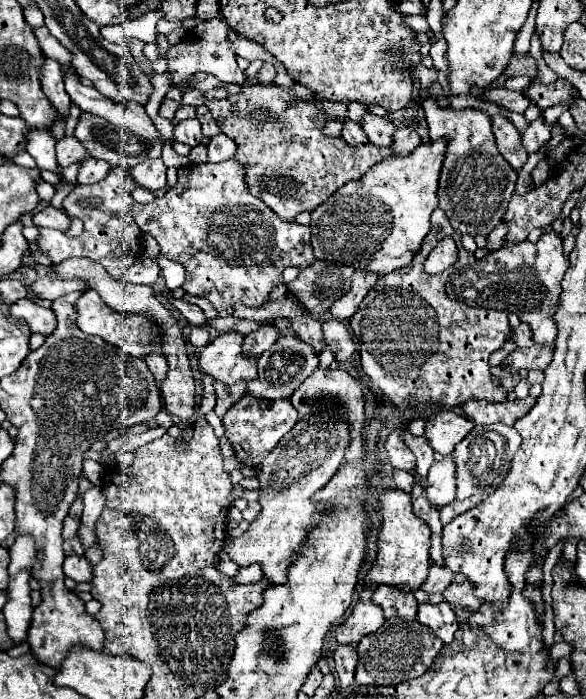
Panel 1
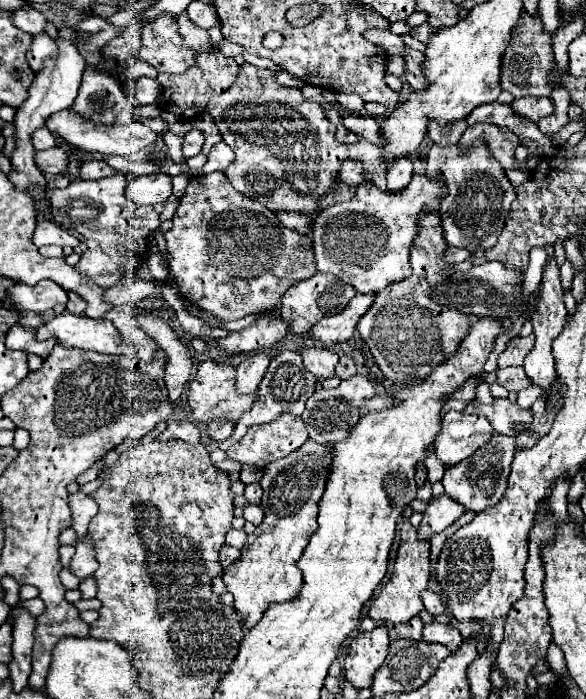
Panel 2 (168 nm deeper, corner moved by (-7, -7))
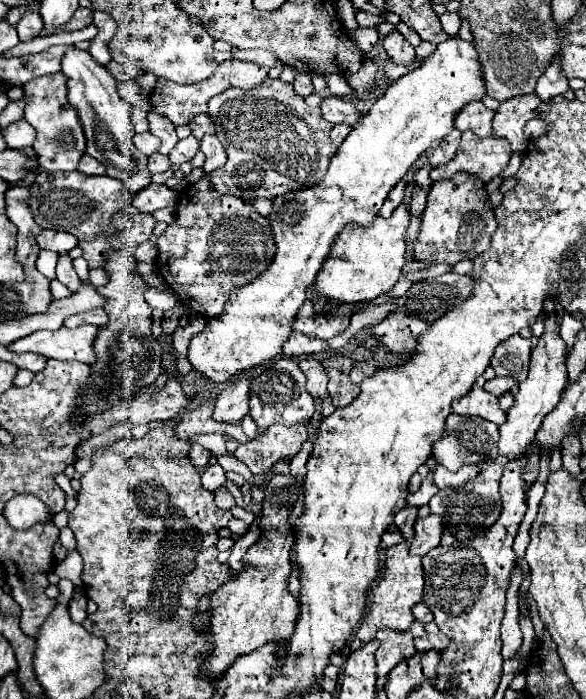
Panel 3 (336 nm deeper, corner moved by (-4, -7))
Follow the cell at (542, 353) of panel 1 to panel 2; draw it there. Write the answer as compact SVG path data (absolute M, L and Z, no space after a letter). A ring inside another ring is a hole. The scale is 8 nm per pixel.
M510 366L504 370L498 370L496 382L504 386L508 392L520 392L528 386L532 386L532 380L526 376L526 370L522 366Z

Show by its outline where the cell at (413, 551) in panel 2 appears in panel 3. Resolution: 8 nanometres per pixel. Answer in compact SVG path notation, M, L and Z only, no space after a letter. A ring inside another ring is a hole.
M399 546L389 548L385 556L385 570L383 580L373 590L373 596L369 600L369 612L361 620L361 626L357 630L357 638L367 644L375 638L375 632L381 628L391 628L395 632L405 632L413 624L411 608L421 602L423 598L423 568L419 556L409 556L409 550L399 550Z

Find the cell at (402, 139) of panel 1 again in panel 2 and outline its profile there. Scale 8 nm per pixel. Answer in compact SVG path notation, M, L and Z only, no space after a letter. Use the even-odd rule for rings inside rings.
M400 156L392 160L388 166L388 190L396 192L404 188L404 184L408 184L412 178L412 170L414 170L412 160L408 156Z

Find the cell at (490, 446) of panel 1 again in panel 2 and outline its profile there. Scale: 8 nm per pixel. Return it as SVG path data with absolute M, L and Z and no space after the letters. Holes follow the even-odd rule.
M494 434L472 456L462 460L460 464L446 468L444 482L442 482L446 494L452 496L462 506L466 506L466 510L474 510L474 512L480 512L480 510L496 504L496 500L500 500L500 496L506 490L506 480L508 480L508 472L510 472L514 452L516 452L516 438L514 436Z

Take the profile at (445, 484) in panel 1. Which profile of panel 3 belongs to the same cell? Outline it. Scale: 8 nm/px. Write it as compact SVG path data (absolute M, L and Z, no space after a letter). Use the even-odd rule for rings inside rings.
M429 514L425 518L419 518L415 522L415 538L411 542L409 552L417 556L425 556L429 550L433 550L443 534L441 518L437 514Z

